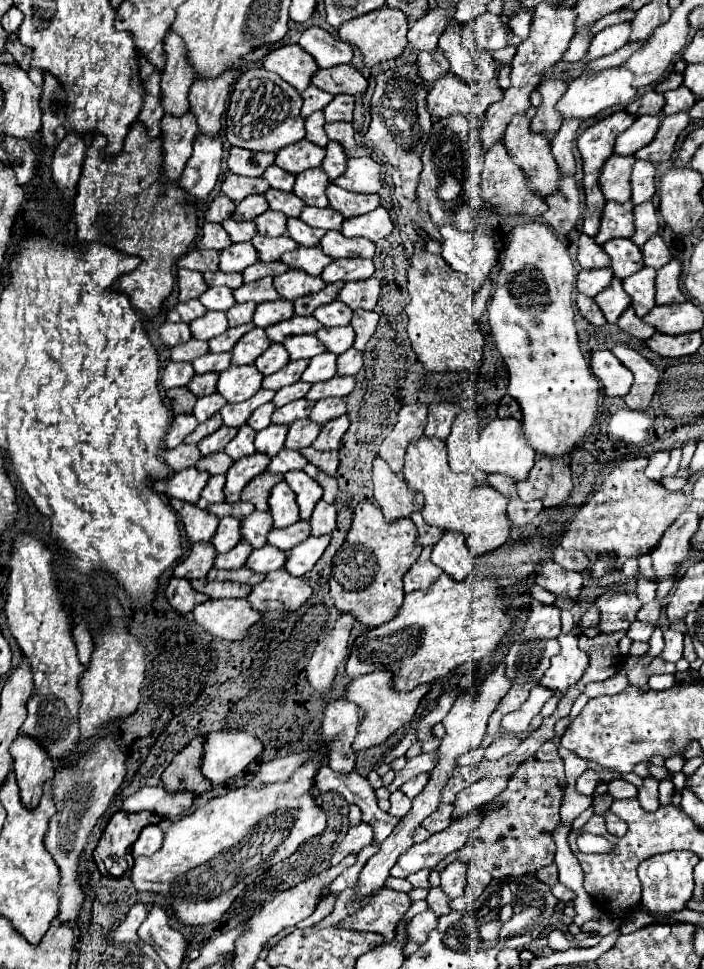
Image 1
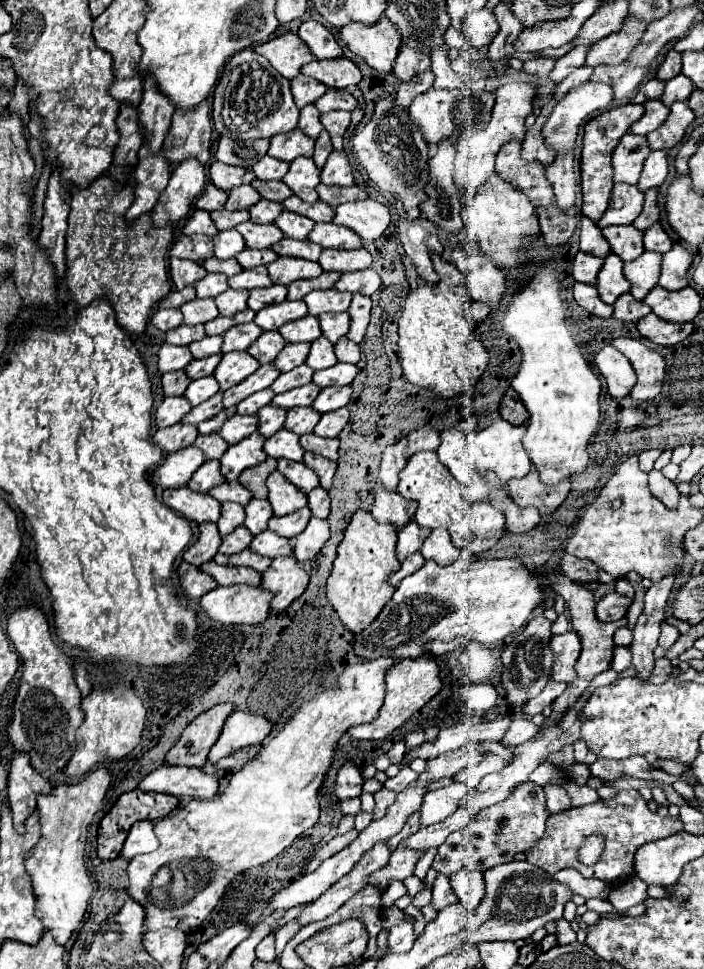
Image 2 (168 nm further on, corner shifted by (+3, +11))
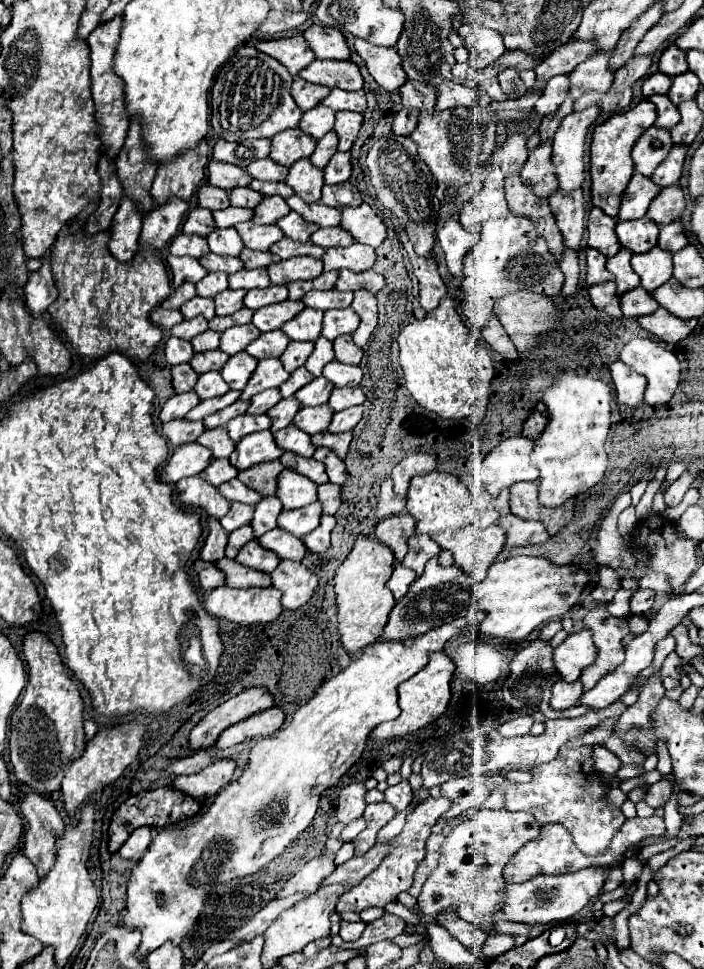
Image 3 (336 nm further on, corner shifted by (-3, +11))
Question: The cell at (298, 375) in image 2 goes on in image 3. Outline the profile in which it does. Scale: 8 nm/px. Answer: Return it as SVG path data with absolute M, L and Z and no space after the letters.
M302 366L302 368L298 368L298 370L294 370L292 374L290 374L290 378L278 388L280 390L280 394L282 394L282 398L288 398L288 396L292 396L296 390L300 390L304 384L308 384L308 382L312 382L312 374Z

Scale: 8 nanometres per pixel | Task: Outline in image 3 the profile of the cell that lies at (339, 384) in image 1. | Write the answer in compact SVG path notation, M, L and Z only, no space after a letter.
M338 360L330 362L324 366L324 378L328 378L334 386L358 386L362 380L362 370L360 366L350 366L342 364Z

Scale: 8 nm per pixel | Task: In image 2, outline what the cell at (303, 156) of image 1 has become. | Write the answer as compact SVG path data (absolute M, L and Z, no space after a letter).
M294 128L292 132L284 132L278 134L270 140L270 148L268 154L284 160L284 162L292 162L298 156L312 156L314 152L314 140L306 134L302 134L298 128Z

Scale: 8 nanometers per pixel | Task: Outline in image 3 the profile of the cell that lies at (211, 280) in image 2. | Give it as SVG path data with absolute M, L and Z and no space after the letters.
M208 272L196 284L198 296L204 296L204 298L214 298L218 292L222 292L226 288L228 288L228 274L224 274L224 272Z

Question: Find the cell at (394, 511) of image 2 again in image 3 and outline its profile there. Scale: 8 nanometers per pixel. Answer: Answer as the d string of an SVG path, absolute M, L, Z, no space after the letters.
M402 512L398 516L382 520L376 526L374 536L376 536L378 542L386 544L392 550L396 564L400 564L404 560L404 556L406 556L408 538L414 534L414 528L416 528L414 518L408 512Z

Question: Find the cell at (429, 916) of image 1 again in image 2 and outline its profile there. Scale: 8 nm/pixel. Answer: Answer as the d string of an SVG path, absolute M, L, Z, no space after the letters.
M406 916L400 924L390 928L390 936L388 936L388 946L390 952L406 952L412 948L416 934L414 934L414 918Z

